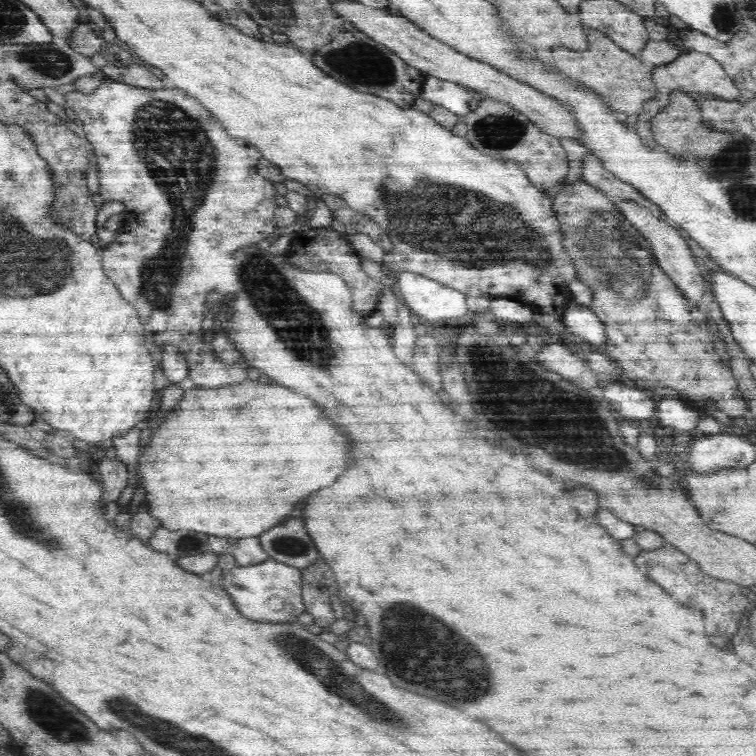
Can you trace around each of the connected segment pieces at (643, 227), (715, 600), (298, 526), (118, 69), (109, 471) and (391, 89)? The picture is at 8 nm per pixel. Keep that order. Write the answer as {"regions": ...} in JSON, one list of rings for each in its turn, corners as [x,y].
{"regions":[[[[619,203],[620,211],[624,212],[624,217],[636,226],[636,229],[640,230],[640,233],[644,234],[644,237],[650,241],[653,253],[657,258],[662,271],[670,277],[676,286],[692,301],[698,302],[704,298],[704,294],[709,289],[708,281],[704,280],[701,268],[698,268],[696,264],[696,258],[692,255],[688,243],[682,238],[679,232],[674,228],[672,224],[659,220],[654,215],[653,209],[646,208],[644,206],[638,206],[637,204]]],[[[668,544],[656,550],[641,551],[632,560],[638,570],[646,572],[648,578],[662,586],[662,590],[678,604],[686,608],[698,608],[704,614],[704,626],[708,626],[708,642],[712,642],[712,646],[724,650],[730,644],[732,634],[740,630],[740,618],[746,618],[751,607],[748,598],[740,592],[740,585],[705,575],[689,556]]],[[[290,520],[288,526],[274,526],[258,536],[270,559],[303,569],[322,559],[300,520]]],[[[113,62],[102,68],[108,79],[123,82],[124,84],[144,87],[144,88],[162,88],[164,85],[154,73],[150,71],[148,65],[138,65],[136,63],[121,65],[119,62]]],[[[104,458],[104,462],[100,460],[95,476],[99,476],[102,479],[98,482],[98,485],[100,485],[100,503],[102,503],[102,506],[116,501],[122,490],[126,487],[126,482],[129,480],[126,466],[122,462],[118,462],[118,460],[110,462],[106,458]]],[[[362,30],[340,32],[328,44],[322,44],[322,48],[314,54],[314,64],[334,80],[358,92],[388,99],[404,108],[412,107],[414,101],[421,97],[426,76]]]]}

